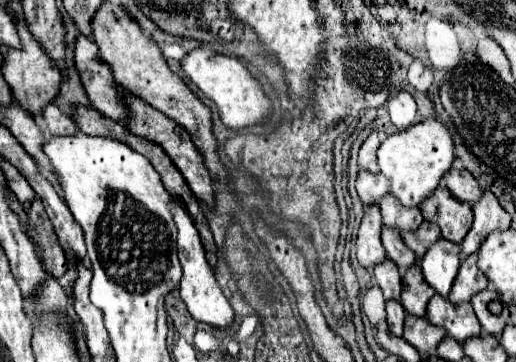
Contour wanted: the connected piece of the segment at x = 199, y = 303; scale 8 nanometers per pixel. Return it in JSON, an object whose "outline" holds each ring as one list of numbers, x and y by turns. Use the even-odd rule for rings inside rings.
{"outline":[[180,205,172,207,172,215,174,215,176,227,178,227,178,257,180,257,180,263,182,263,182,269,184,269,180,289,178,289,180,299,186,303,190,315,196,321,208,323,214,329,228,329,234,323,234,309,230,307,228,299,224,297,224,293,222,293,222,289,220,289,220,285,214,277,214,271,206,261,206,253,204,253,204,247,200,243,198,231,192,225,192,219,188,217,188,213]]}

